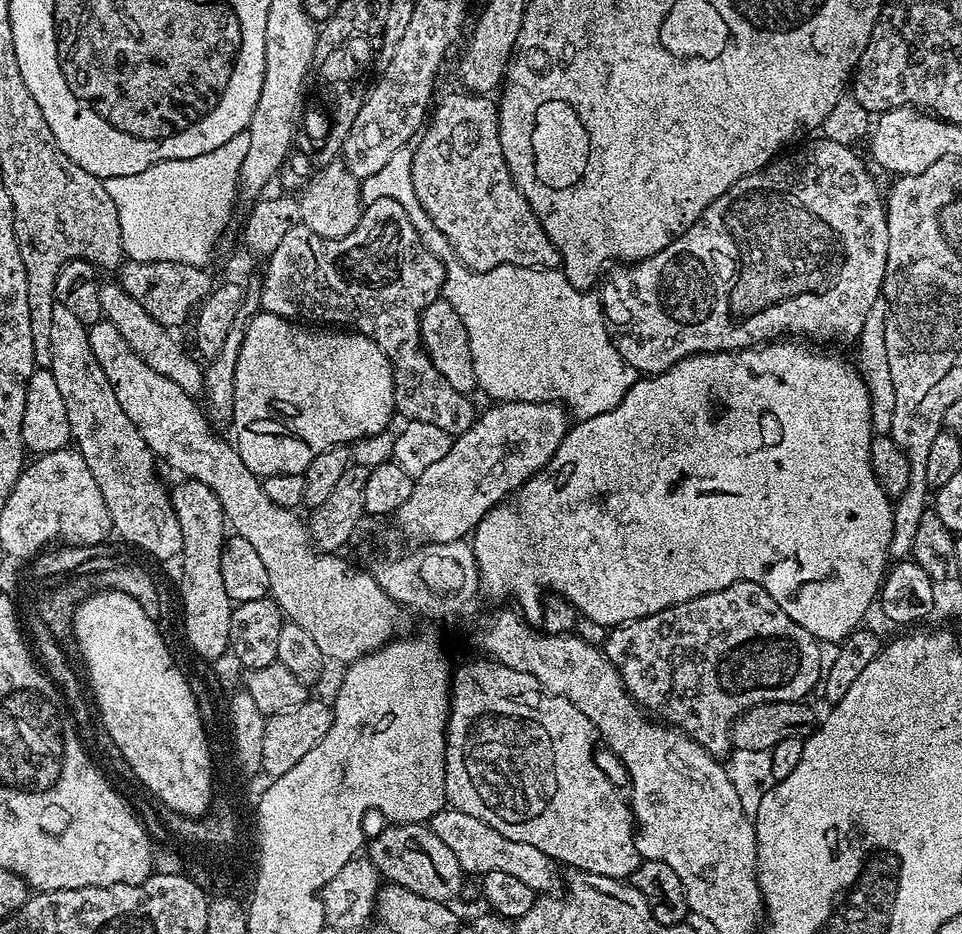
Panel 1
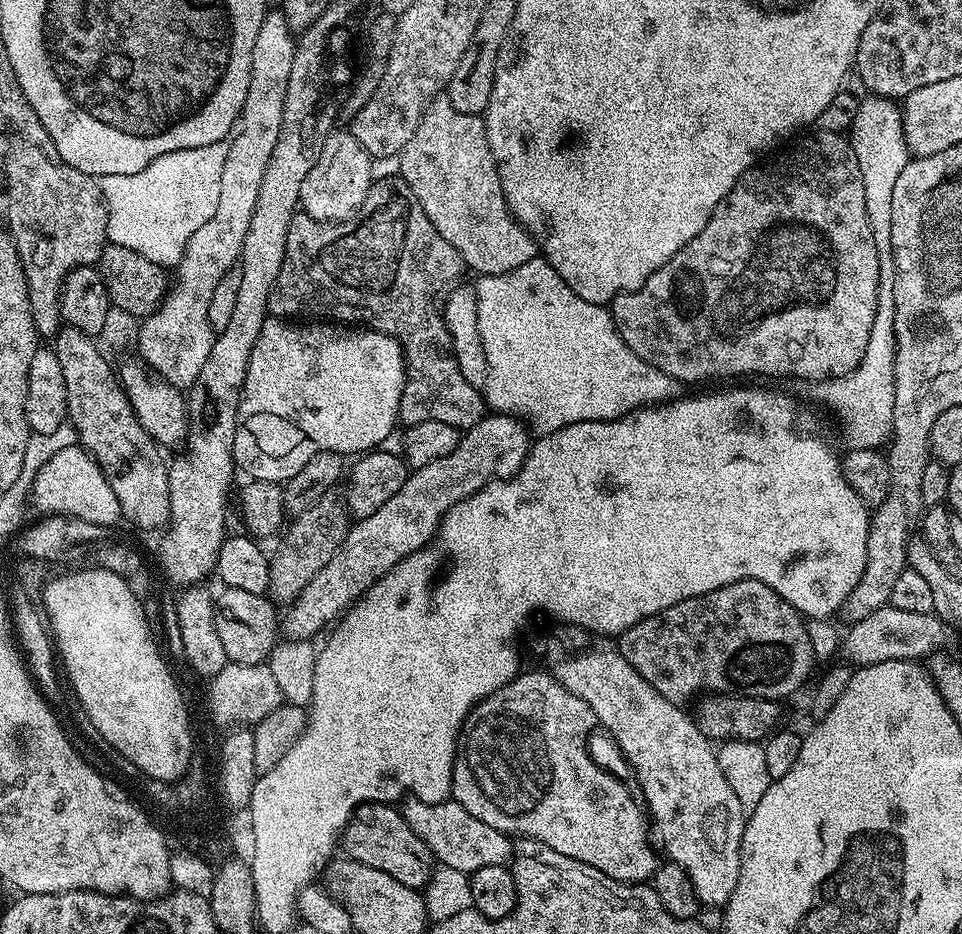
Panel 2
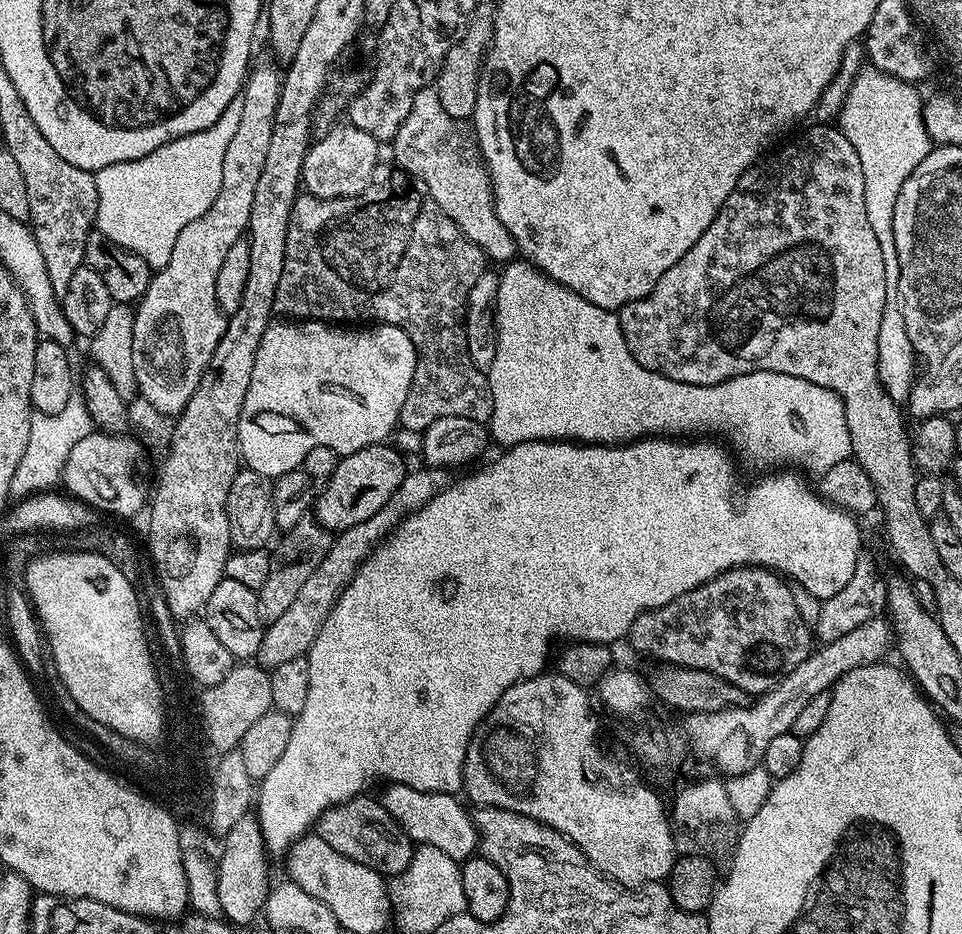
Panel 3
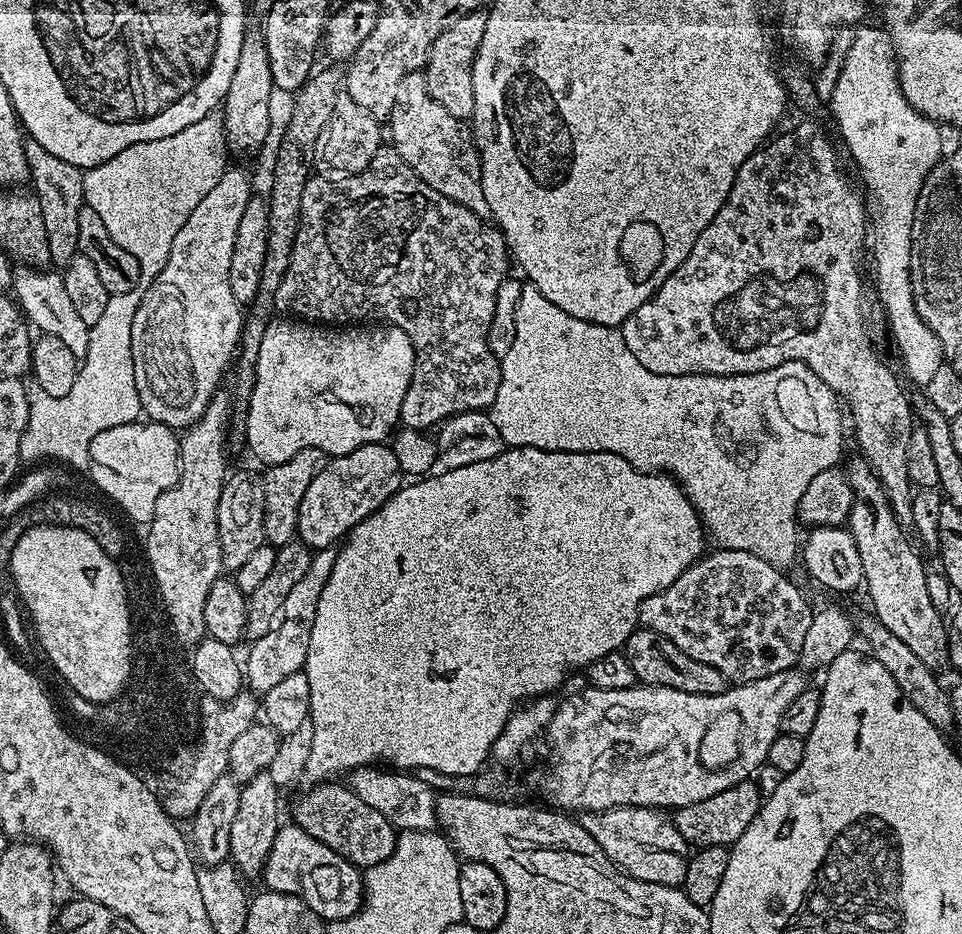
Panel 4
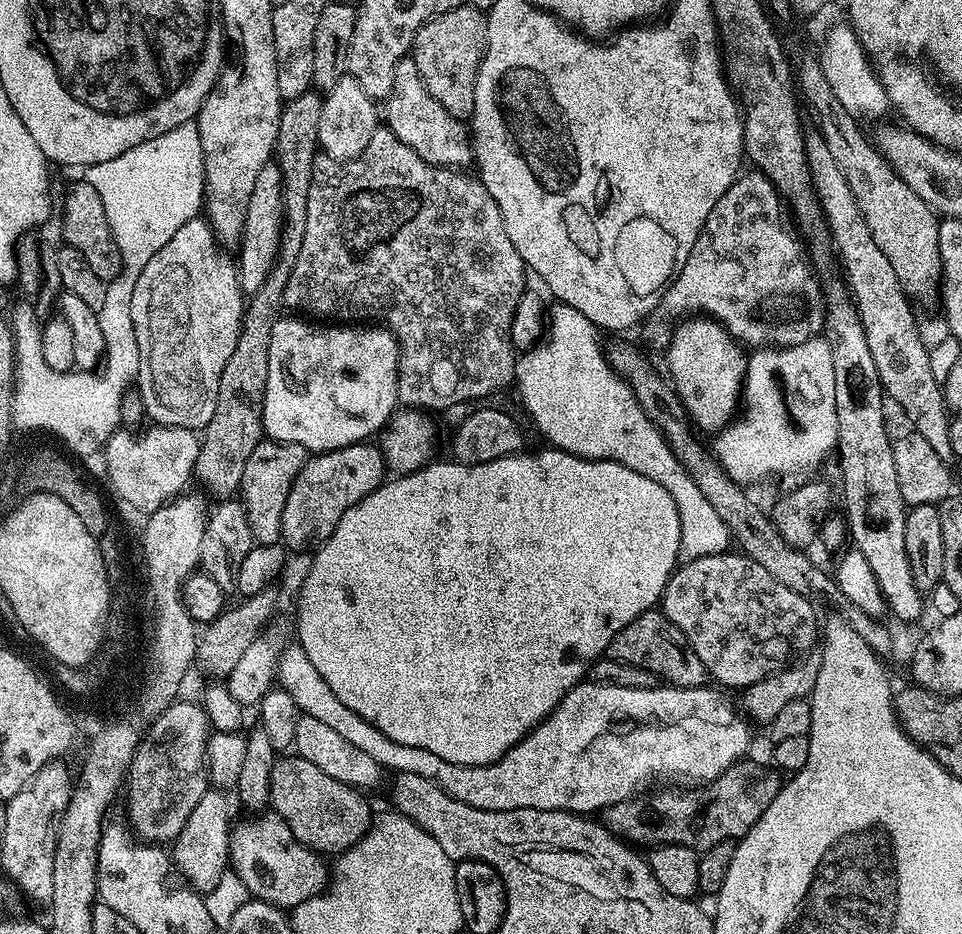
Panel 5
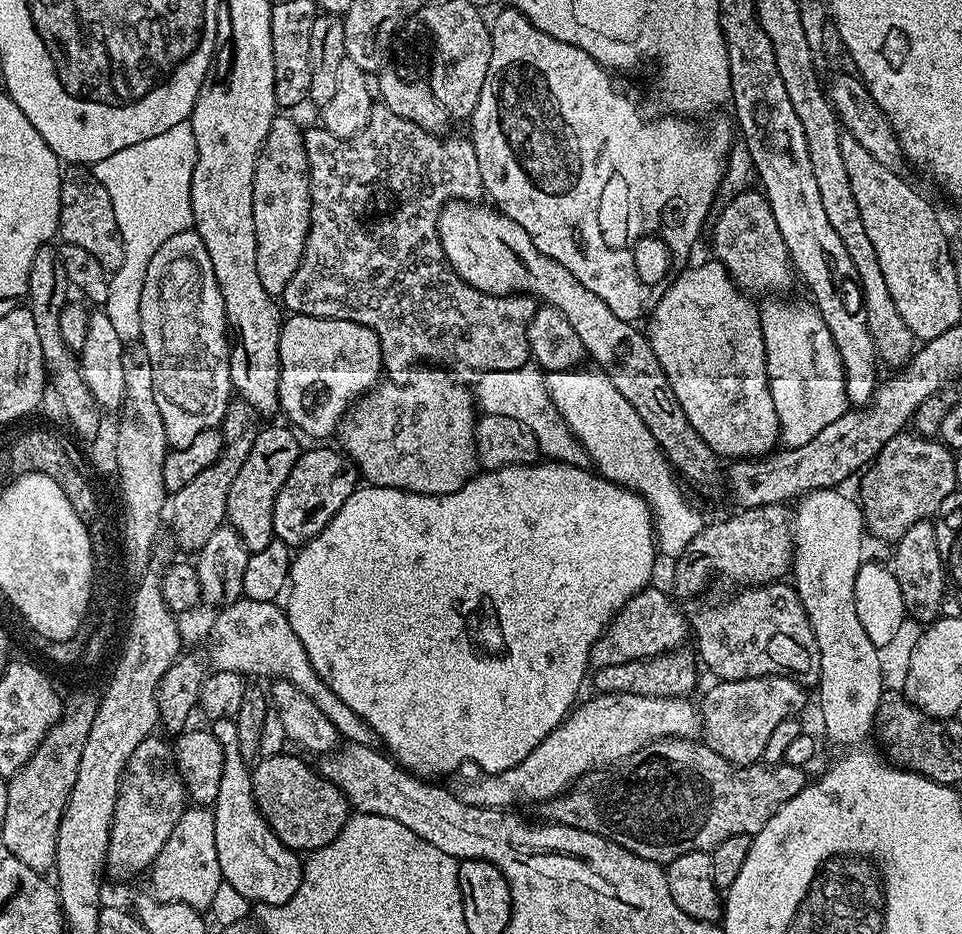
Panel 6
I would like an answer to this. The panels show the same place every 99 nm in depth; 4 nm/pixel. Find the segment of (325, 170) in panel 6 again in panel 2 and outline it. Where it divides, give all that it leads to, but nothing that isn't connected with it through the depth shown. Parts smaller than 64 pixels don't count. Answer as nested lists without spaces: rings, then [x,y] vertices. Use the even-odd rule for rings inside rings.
[[[380,178],[373,183],[371,190],[362,202],[360,211],[356,213],[353,219],[343,222],[329,222],[315,220],[306,214],[297,214],[292,217],[290,230],[286,234],[286,254],[282,262],[282,270],[278,274],[278,282],[274,282],[274,290],[270,294],[268,310],[276,318],[323,318],[328,322],[343,322],[348,326],[356,325],[372,328],[376,332],[392,336],[400,343],[400,349],[404,351],[404,366],[406,369],[398,417],[399,423],[407,426],[418,422],[446,422],[446,426],[467,430],[484,419],[486,401],[481,389],[470,386],[470,382],[466,382],[466,378],[462,378],[462,370],[458,366],[456,355],[452,353],[452,339],[444,324],[443,313],[448,295],[461,283],[460,275],[463,272],[466,272],[464,260],[458,254],[458,250],[454,250],[454,246],[450,246],[450,242],[446,242],[446,238],[442,238],[442,234],[438,234],[438,230],[434,230],[434,222],[430,222],[430,218],[426,218],[426,210],[422,210],[422,202],[418,202],[414,190],[410,190],[410,186],[402,179]]]

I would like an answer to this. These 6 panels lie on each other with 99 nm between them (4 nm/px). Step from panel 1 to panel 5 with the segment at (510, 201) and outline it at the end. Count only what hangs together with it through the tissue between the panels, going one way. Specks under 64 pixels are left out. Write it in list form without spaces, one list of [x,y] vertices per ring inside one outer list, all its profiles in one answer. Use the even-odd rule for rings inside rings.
[[[411,55],[403,56],[398,66],[394,66],[394,86],[388,95],[386,107],[388,107],[386,126],[427,164],[460,170],[473,163],[474,149],[469,125],[463,120],[454,118],[450,110],[446,110],[439,102],[434,102],[430,90],[426,90],[426,82],[422,82],[422,74],[412,61]]]

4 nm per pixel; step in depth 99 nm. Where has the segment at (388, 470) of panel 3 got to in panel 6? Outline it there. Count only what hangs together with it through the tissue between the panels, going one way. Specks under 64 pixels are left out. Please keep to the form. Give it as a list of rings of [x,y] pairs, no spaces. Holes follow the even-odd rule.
[[[312,448],[309,452],[308,449],[301,451],[298,462],[294,462],[294,470],[290,470],[290,478],[286,478],[282,490],[278,490],[278,498],[274,500],[272,535],[275,539],[286,542],[293,550],[309,544],[328,525],[330,518],[334,518],[334,514],[342,510],[342,502],[346,502],[346,498],[350,498],[352,491],[358,487],[355,464],[345,457],[343,451],[333,448]]]

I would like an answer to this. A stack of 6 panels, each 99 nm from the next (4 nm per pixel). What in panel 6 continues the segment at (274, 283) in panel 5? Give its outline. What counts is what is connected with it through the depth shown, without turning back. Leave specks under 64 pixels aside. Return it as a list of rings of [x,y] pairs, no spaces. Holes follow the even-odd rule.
[[[239,398],[233,399],[224,415],[222,425],[224,449],[222,454],[213,464],[206,466],[206,470],[202,470],[202,474],[198,474],[193,480],[188,480],[186,486],[182,486],[177,492],[171,493],[166,508],[170,513],[170,520],[172,516],[172,534],[176,538],[178,547],[185,548],[186,551],[192,552],[192,554],[198,554],[202,550],[202,546],[206,546],[210,534],[214,534],[214,530],[218,530],[225,523],[228,515],[226,502],[230,494],[230,486],[234,483],[234,477],[238,474],[238,470],[242,470],[242,462],[246,462],[246,454],[250,454],[250,446],[254,446],[254,438],[258,431],[256,420],[258,421],[258,413],[247,402]]]

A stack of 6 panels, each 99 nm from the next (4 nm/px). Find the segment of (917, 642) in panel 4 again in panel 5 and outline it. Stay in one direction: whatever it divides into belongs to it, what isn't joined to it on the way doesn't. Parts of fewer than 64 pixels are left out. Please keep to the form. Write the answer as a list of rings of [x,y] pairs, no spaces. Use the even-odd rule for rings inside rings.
[[[829,303],[824,319],[824,332],[828,345],[832,348],[832,365],[834,366],[834,402],[838,410],[838,456],[840,452],[840,480],[844,483],[844,512],[846,532],[851,543],[870,562],[870,570],[874,570],[874,578],[878,578],[878,586],[884,595],[884,602],[889,613],[893,612],[900,620],[916,620],[926,612],[926,600],[920,588],[914,582],[914,574],[910,570],[910,558],[906,554],[906,505],[902,498],[902,490],[898,486],[898,470],[894,470],[893,437],[888,437],[884,426],[884,404],[886,393],[878,378],[878,366],[874,366],[874,357],[870,354],[870,346],[866,342],[866,330],[862,330],[860,316],[856,313],[856,305]]]

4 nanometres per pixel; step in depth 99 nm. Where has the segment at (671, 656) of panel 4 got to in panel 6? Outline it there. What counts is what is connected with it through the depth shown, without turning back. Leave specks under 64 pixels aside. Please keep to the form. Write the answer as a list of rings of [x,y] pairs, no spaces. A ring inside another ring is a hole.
[[[649,586],[632,596],[622,606],[622,610],[612,617],[608,627],[594,642],[588,652],[593,669],[609,668],[615,664],[625,664],[635,660],[649,660],[651,656],[663,656],[681,647],[684,639],[689,639],[690,624],[680,613],[680,608],[657,586]]]

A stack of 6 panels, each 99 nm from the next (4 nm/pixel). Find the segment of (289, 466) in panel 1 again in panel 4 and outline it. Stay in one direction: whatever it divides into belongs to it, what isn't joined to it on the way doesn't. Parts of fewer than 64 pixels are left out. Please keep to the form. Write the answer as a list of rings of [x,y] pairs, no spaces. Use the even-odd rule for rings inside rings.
[[[299,318],[274,319],[268,320],[262,337],[256,381],[246,401],[248,417],[244,420],[244,436],[249,450],[264,466],[271,466],[294,458],[298,450],[307,448],[319,448],[333,457],[350,454],[358,446],[381,443],[384,435],[389,431],[388,436],[397,427],[402,398],[406,398],[414,374],[416,351],[406,330],[383,322],[375,326],[325,326]]]

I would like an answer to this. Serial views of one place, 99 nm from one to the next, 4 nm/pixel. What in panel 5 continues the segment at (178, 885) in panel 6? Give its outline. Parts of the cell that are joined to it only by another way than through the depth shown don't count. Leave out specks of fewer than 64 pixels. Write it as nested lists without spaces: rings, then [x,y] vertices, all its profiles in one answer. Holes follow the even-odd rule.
[[[209,790],[205,796],[194,806],[194,814],[186,822],[179,836],[174,841],[170,855],[174,861],[177,873],[185,876],[187,883],[201,894],[207,894],[218,886],[218,880],[224,872],[229,871],[230,857],[228,847],[232,844],[232,808],[223,791]]]

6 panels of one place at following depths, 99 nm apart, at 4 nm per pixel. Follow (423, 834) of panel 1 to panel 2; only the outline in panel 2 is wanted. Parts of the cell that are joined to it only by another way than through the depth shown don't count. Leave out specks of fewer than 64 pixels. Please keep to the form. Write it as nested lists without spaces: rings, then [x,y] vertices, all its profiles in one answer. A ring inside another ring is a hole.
[[[384,802],[360,805],[343,830],[342,848],[348,851],[347,859],[356,860],[362,866],[374,866],[374,870],[382,870],[390,874],[390,878],[398,878],[402,886],[423,890],[432,879],[434,857],[426,842],[410,830],[403,815],[392,808],[395,807]]]

